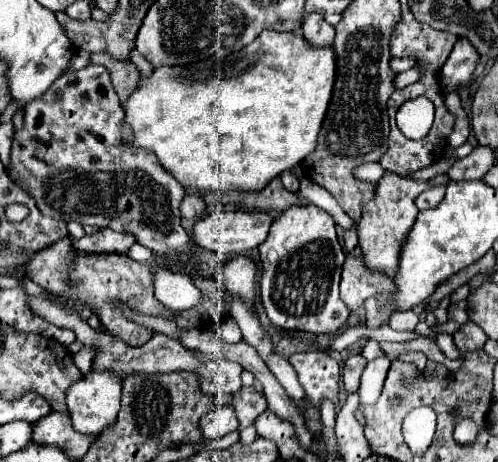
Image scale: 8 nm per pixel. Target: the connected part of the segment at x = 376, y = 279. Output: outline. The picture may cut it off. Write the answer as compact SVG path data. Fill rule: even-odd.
M346 256L340 282L340 298L350 312L358 310L366 298L378 298L380 294L396 294L396 284L386 274L374 274L366 268L362 258Z

